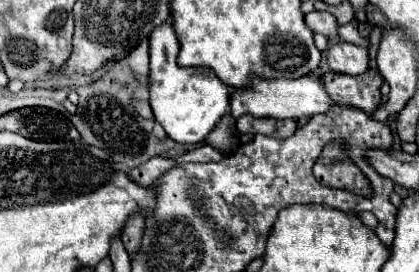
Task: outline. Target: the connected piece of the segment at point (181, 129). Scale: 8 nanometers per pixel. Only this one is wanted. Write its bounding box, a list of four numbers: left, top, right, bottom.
[149,20,231,144]

